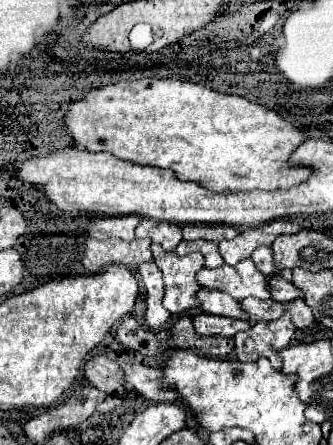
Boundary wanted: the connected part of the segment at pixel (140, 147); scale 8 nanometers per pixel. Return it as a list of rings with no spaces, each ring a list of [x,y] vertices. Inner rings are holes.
[[[136,79],[100,87],[92,91],[88,99],[70,105],[66,125],[80,149],[106,151],[132,163],[172,169],[178,179],[198,181],[202,187],[216,193],[290,189],[312,175],[310,167],[290,163],[290,155],[306,141],[306,135],[284,121],[276,111],[246,101],[244,97],[216,93],[208,87],[184,87],[180,79]]]

